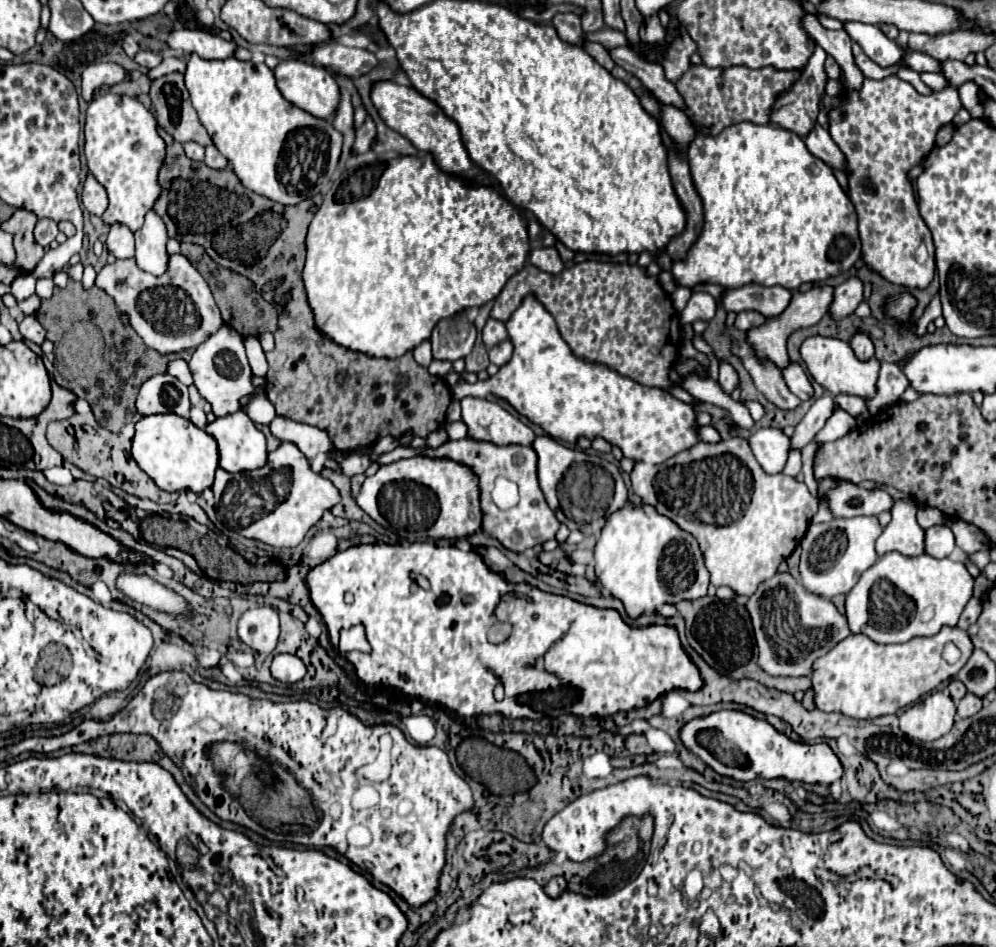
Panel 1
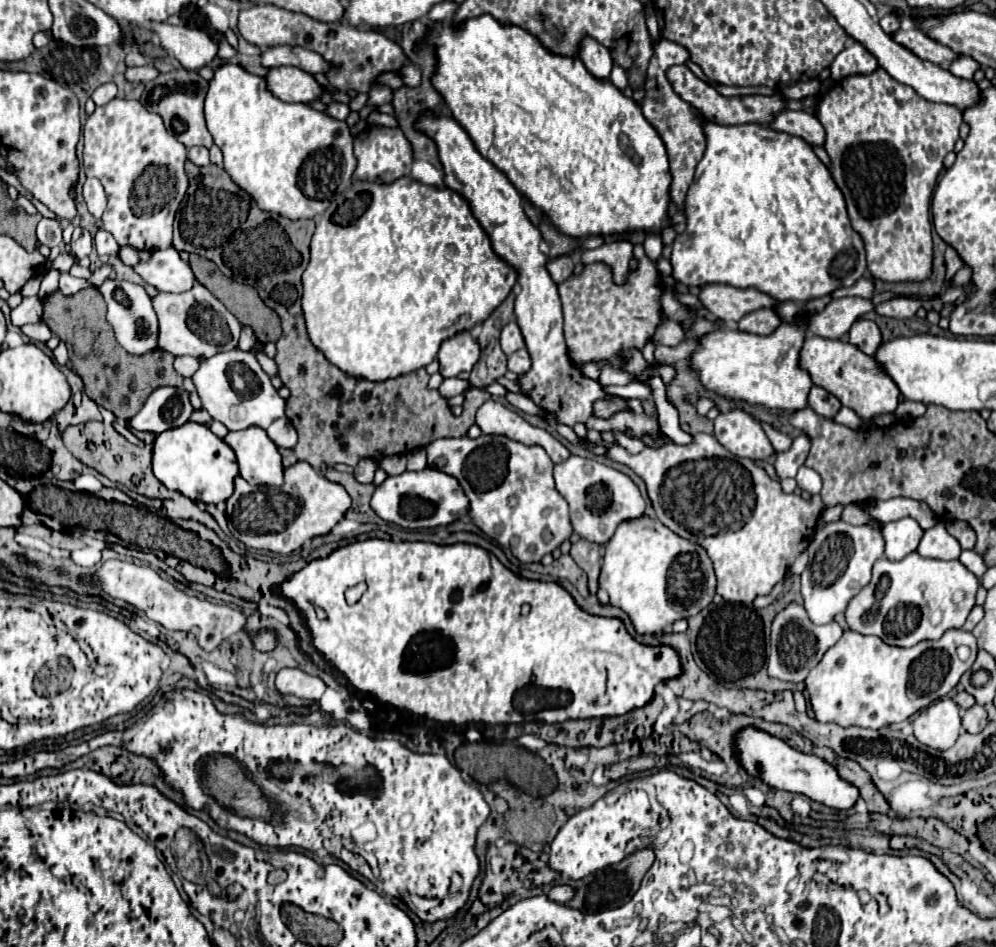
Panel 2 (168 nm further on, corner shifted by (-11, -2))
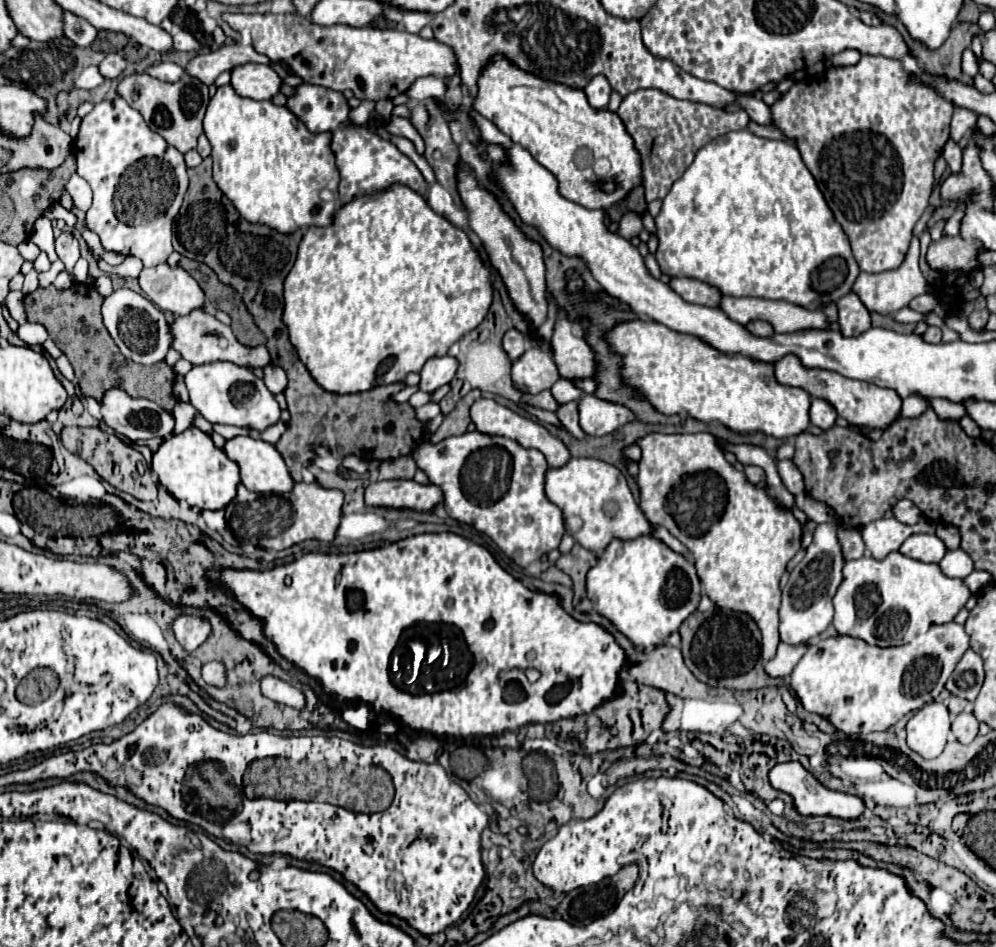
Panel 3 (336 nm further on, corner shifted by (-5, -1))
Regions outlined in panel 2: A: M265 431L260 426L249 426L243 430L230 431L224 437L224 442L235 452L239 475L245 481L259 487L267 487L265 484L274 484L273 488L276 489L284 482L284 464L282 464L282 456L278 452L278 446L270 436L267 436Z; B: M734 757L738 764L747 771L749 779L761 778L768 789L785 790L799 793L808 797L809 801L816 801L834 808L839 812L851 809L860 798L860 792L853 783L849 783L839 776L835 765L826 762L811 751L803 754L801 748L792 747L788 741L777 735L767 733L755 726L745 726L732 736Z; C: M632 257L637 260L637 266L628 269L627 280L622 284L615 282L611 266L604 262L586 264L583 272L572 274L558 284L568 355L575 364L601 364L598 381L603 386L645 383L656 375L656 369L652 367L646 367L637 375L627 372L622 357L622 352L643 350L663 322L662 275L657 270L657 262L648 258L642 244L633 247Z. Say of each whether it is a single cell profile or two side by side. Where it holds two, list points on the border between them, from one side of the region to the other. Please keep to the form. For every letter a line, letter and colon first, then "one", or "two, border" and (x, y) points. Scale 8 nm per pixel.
A: one
B: one
C: one

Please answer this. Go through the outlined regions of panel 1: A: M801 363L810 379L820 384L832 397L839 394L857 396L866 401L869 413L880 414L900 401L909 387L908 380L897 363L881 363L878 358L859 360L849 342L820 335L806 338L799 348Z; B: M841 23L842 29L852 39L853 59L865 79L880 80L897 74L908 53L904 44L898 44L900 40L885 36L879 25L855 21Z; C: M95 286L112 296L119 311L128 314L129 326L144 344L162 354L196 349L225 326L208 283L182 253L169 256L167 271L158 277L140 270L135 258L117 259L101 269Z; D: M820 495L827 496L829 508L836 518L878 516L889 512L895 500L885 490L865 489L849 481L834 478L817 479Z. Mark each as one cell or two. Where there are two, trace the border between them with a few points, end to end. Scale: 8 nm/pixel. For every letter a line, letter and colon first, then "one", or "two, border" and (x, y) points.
A: two, border (881, 363), (876, 379), (876, 391), (865, 400)
B: two, border (853, 43), (857, 44), (871, 59), (882, 67), (894, 64), (901, 65)
C: one
D: one

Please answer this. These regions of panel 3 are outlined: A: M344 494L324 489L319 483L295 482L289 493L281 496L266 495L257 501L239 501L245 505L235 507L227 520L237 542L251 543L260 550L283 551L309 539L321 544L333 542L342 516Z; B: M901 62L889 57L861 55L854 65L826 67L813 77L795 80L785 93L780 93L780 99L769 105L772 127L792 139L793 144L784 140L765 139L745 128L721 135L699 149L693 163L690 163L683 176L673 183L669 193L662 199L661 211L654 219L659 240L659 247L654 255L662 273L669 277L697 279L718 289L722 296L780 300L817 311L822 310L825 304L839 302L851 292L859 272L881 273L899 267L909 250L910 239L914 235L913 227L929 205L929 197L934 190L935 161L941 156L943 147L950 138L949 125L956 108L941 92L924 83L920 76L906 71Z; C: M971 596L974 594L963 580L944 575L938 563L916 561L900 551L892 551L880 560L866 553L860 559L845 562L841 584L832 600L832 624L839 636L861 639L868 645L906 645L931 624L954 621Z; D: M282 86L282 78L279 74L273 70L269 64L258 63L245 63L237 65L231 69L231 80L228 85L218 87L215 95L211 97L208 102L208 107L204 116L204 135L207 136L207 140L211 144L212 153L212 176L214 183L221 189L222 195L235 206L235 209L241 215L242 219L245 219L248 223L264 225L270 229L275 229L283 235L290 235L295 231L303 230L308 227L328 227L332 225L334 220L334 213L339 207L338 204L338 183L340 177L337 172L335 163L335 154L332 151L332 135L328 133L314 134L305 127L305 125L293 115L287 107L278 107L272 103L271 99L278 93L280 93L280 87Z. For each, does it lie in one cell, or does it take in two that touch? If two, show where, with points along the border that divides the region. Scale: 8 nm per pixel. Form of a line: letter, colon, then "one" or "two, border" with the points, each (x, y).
A: one
B: two, border (793, 143), (833, 217), (840, 225), (860, 271)
C: one
D: two, border (229, 83), (241, 96), (257, 100), (270, 100)

